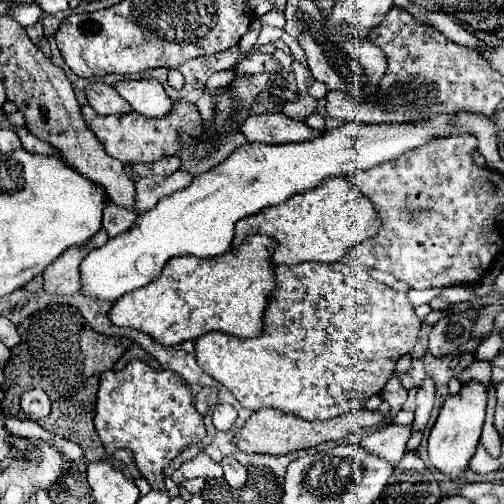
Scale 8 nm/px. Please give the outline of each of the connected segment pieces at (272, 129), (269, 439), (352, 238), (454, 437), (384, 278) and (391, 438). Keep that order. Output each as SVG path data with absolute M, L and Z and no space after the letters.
M266 112L260 116L248 116L248 120L242 126L242 132L250 142L264 142L264 144L306 142L322 134L300 120L288 118L282 112L278 114Z
M260 408L236 432L234 444L238 446L238 450L248 452L248 454L288 454L288 452L296 452L296 450L302 450L302 448L312 448L312 446L328 442L328 440L342 440L342 438L346 438L346 434L362 432L362 428L364 430L374 430L374 428L378 428L380 420L382 420L382 416L378 412L350 410L350 412L346 412L342 416L336 416L336 418L330 418L330 420L308 422L308 420L298 418L298 416L284 414L280 410Z
M328 178L322 186L294 194L278 206L260 210L254 216L242 218L236 224L232 248L238 248L244 238L254 234L266 234L278 240L274 250L274 264L302 264L302 262L338 262L352 246L376 236L380 230L380 218L374 204L350 184L348 178Z
M478 382L466 384L462 386L462 390L458 392L458 396L448 396L440 416L428 436L428 458L430 464L450 476L452 480L456 480L462 472L466 472L472 456L476 454L478 448L478 440L482 434L482 426L484 426L484 418L486 418L486 404L488 404L488 396L486 396L486 388Z
M372 270L372 274L374 274L374 278L376 280L380 280L380 282L384 282L384 284L388 284L390 288L394 288L394 290L402 290L402 292L406 292L408 290L408 286L404 284L404 282L400 282L400 280L396 280L394 276L390 276L390 274L384 274L384 272L378 272L378 270Z
M390 424L384 426L362 440L368 452L376 452L376 456L384 456L388 462L398 464L406 454L406 442L410 438L410 426Z

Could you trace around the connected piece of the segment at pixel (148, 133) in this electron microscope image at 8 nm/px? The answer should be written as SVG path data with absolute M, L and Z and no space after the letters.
M176 100L172 112L168 116L164 116L164 118L146 118L142 114L136 114L136 112L100 116L88 104L82 106L82 114L84 114L84 120L88 122L88 128L102 142L104 150L112 158L122 160L124 164L130 164L130 162L148 164L148 162L160 160L162 156L176 154L176 150L182 148L180 136L182 134L196 136L196 132L200 132L200 124L202 124L202 118L200 118L200 112L196 110L196 106L188 104L188 102L182 102L182 100Z

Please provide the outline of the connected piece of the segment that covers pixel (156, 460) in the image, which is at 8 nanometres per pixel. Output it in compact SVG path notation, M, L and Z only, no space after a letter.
M142 360L128 362L120 372L108 370L100 374L94 426L108 454L118 448L130 450L136 468L152 488L160 490L164 490L162 470L182 448L206 436L202 416L192 404L188 382L182 382L182 376L172 370L156 372Z

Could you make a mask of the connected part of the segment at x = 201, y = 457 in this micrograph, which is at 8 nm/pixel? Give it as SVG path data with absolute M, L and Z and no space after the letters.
M200 452L198 456L194 456L192 460L184 462L174 474L172 474L172 480L176 482L181 497L187 502L191 498L191 494L183 489L182 482L186 478L196 478L196 476L204 476L204 478L210 478L210 476L222 476L222 466L216 464L214 460L210 460L204 452Z

